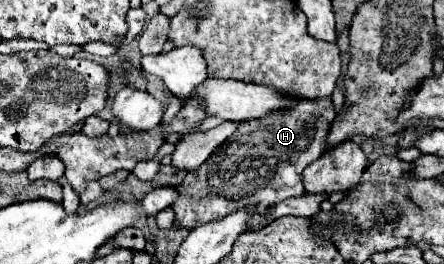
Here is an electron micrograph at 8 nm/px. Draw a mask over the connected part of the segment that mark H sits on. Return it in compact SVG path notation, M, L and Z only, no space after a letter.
M331 98L301 102L293 110L267 116L265 120L241 122L237 130L227 138L195 172L189 172L181 186L179 198L171 204L175 212L175 226L193 230L213 220L221 220L241 208L253 210L255 216L247 222L247 230L259 230L267 226L265 212L269 206L283 202L291 196L303 196L305 188L301 172L315 162L327 150L327 134L335 110Z

